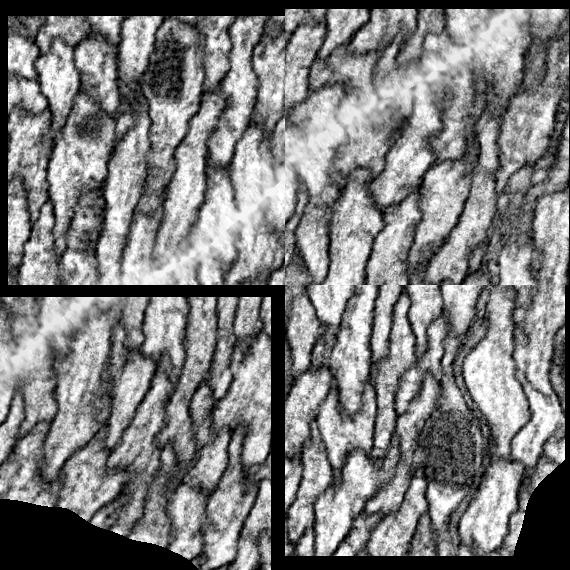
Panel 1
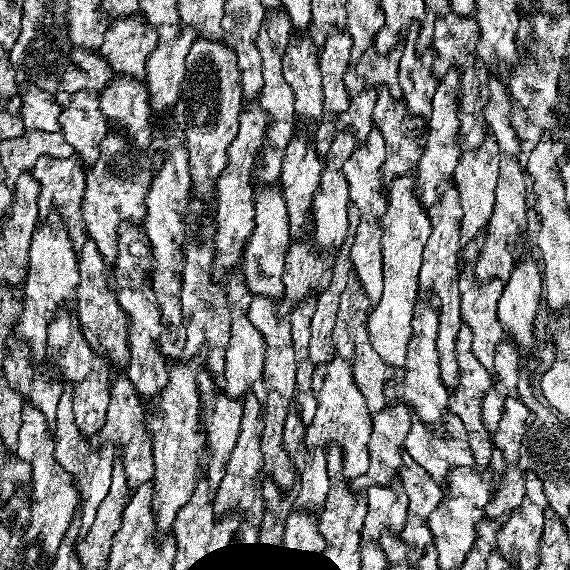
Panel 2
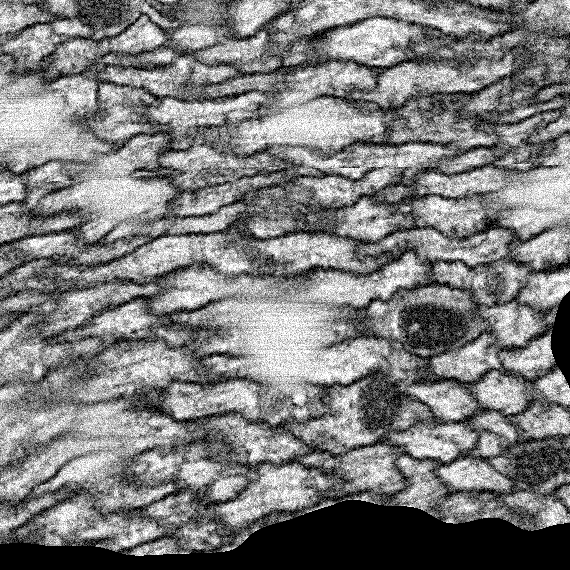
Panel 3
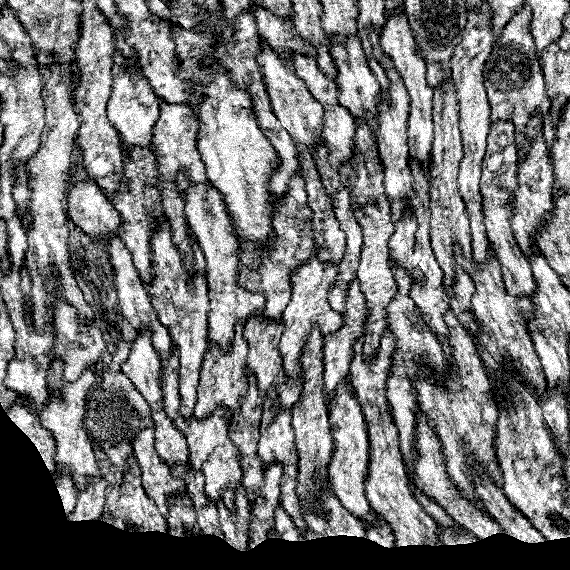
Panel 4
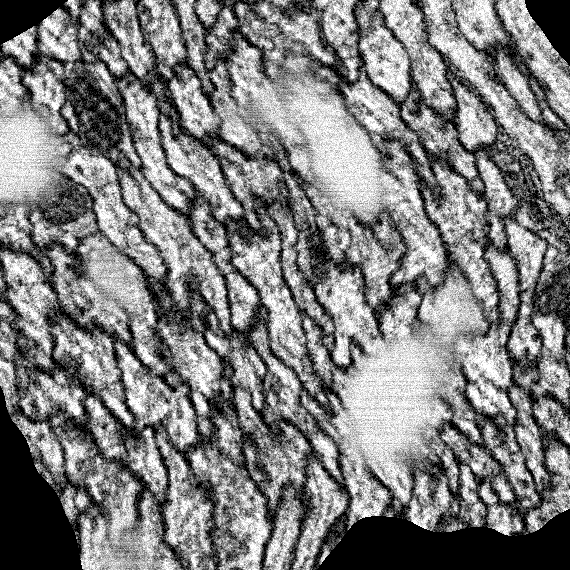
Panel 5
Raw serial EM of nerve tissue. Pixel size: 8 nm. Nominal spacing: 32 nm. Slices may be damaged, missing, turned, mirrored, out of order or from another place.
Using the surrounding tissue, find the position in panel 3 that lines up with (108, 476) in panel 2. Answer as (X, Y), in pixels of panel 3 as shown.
(80, 459)

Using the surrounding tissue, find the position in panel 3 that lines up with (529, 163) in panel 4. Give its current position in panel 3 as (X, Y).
(290, 439)

